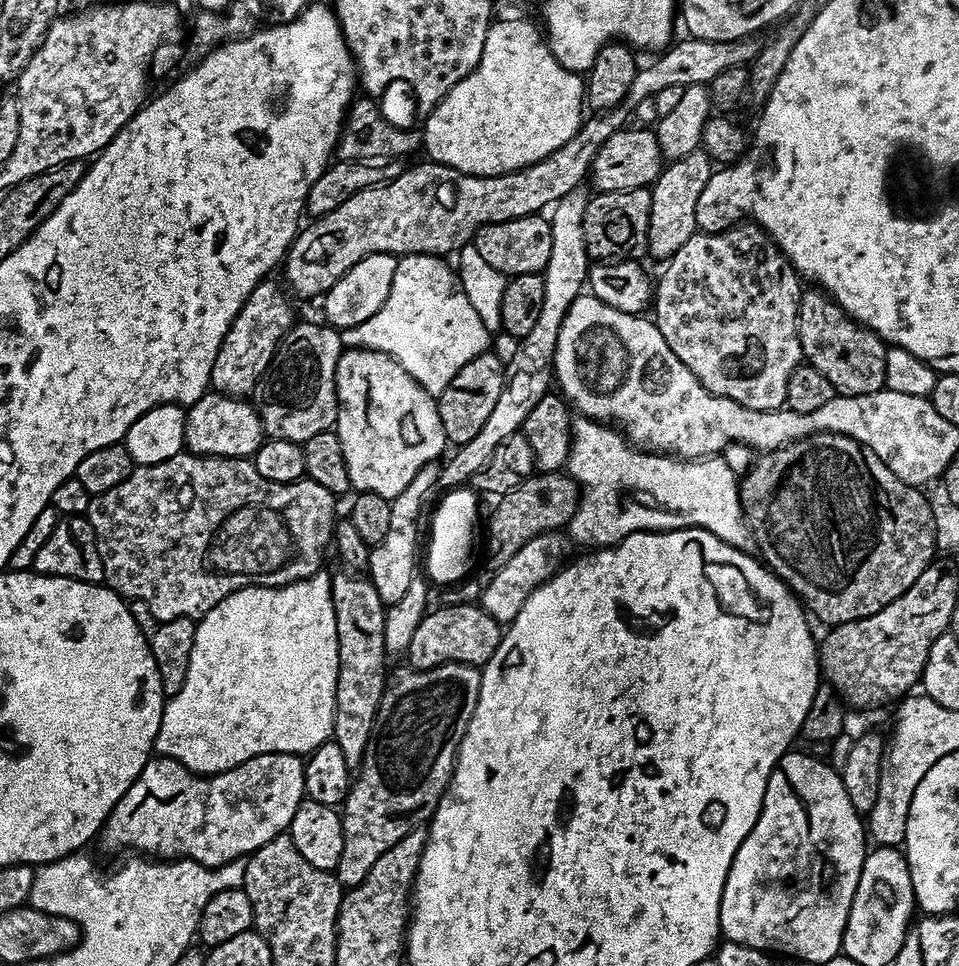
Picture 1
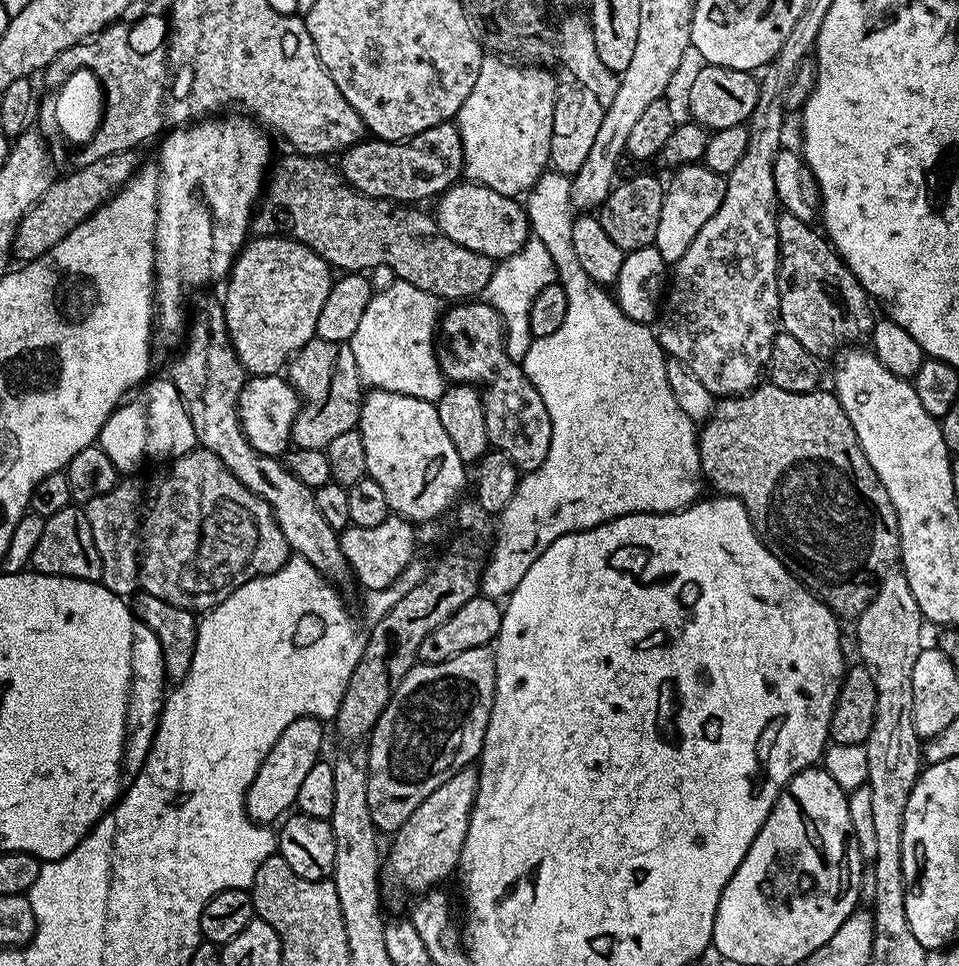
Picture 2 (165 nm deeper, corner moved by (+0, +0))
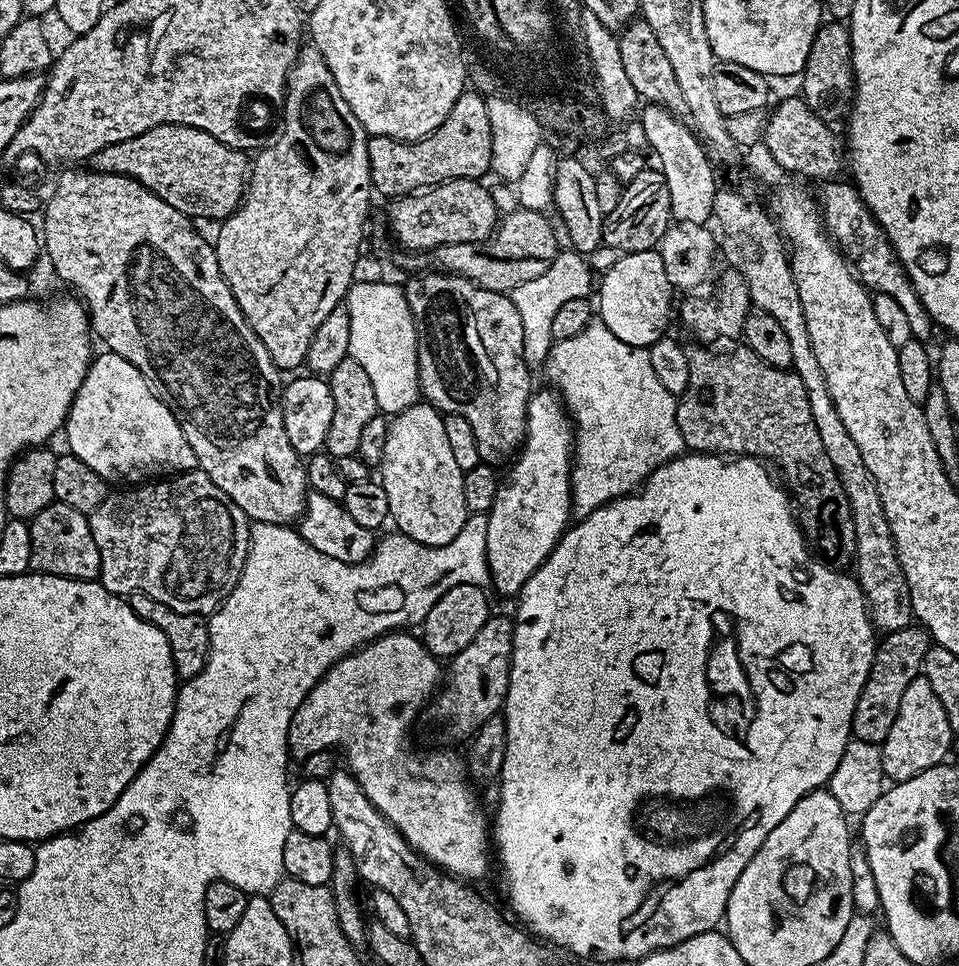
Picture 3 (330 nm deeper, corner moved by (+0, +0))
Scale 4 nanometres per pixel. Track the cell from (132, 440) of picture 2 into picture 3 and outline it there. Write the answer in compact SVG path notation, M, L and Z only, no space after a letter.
M107 350L101 353L91 361L88 374L68 412L67 451L82 458L82 462L86 462L86 466L90 466L90 470L94 470L94 474L103 480L125 480L123 483L128 486L139 486L157 478L193 471L196 468L194 450L190 450L182 426L176 421L176 415L168 409L167 403L129 360Z

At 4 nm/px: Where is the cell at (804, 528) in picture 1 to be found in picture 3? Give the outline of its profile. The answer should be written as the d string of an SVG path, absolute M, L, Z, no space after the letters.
M708 346L696 347L700 348L687 349L690 382L688 389L676 402L678 430L682 430L685 449L696 454L727 454L732 458L754 456L764 462L773 460L784 475L783 483L786 485L796 522L800 526L800 533L804 535L808 547L833 565L851 565L856 554L856 539L850 498L846 498L846 490L842 490L842 482L834 470L834 462L830 462L826 446L822 446L818 426L814 424L814 414L810 412L806 386L802 386L802 378L798 378L796 372L787 368L775 368L762 362L762 358L758 358L758 354L754 354L746 346L739 346L740 348L726 353L725 356L711 352L708 349L711 347Z

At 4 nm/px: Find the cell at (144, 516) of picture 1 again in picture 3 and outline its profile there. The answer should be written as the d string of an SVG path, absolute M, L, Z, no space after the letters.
M199 470L173 474L123 490L125 492L113 491L98 510L87 513L90 534L94 534L94 546L98 546L98 583L121 598L141 592L170 606L170 610L202 617L215 612L236 588L248 560L252 538L248 515L238 510L238 506L210 482L208 475Z

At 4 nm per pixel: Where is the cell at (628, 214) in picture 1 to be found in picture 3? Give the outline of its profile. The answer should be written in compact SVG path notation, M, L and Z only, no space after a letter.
M645 170L626 184L618 206L605 215L604 244L612 247L616 254L650 251L659 245L672 223L670 186L664 173L659 170Z

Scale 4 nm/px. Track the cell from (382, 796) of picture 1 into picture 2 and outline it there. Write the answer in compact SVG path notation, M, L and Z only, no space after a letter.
M491 647L462 650L446 662L417 662L405 674L366 744L370 814L377 833L395 834L418 810L418 802L479 757L495 693L496 653Z

